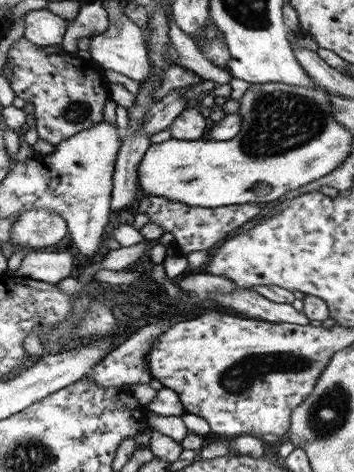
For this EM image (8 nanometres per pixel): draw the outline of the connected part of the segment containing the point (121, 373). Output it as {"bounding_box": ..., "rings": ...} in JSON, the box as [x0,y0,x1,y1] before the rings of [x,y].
{"bounding_box":[84,317,171,387],"rings":[[[171,317],[162,319],[155,324],[148,324],[141,329],[138,329],[121,345],[117,345],[114,350],[110,350],[104,359],[98,361],[95,367],[92,367],[84,376],[84,380],[89,380],[96,383],[96,387],[110,387],[112,385],[131,385],[133,383],[148,383],[152,380],[147,373],[147,362],[145,357],[149,353],[151,341],[155,339],[160,332],[171,327]]]}

